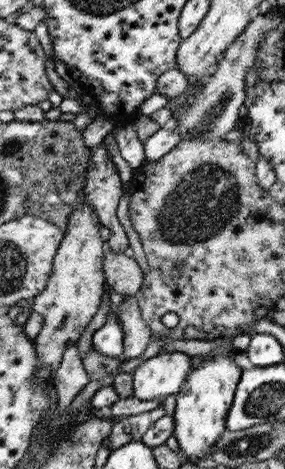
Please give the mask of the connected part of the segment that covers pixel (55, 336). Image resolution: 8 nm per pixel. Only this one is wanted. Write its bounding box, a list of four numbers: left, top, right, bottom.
[32,200,106,371]

